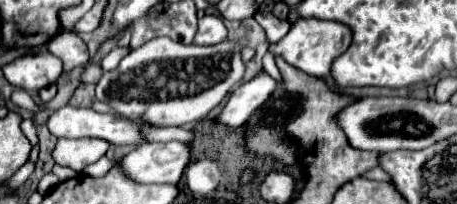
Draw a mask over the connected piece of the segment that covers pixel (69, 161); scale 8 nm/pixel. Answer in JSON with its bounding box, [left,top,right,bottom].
[53,138,109,171]

